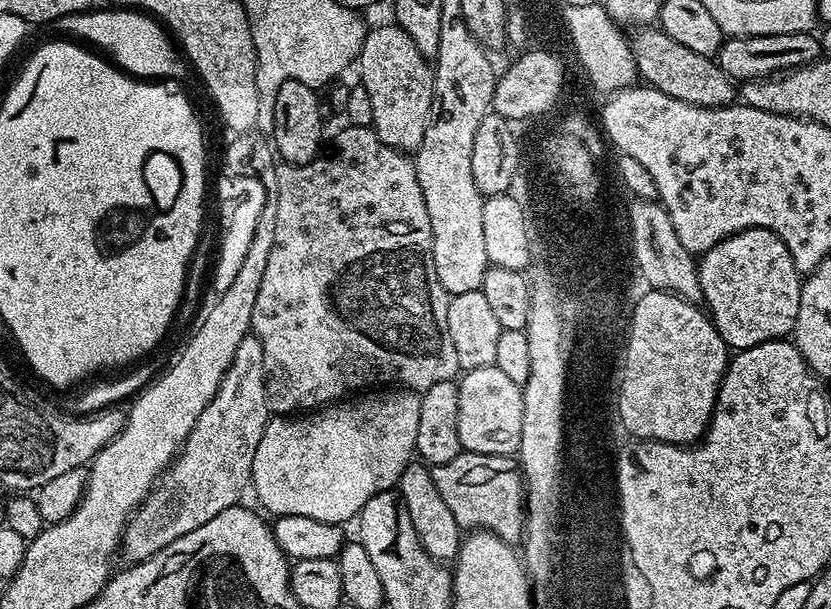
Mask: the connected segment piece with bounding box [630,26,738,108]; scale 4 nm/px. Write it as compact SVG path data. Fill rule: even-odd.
M644 26L636 37L631 37L632 57L636 60L639 79L645 85L662 90L662 94L670 94L670 98L678 98L687 104L699 108L722 108L737 99L737 85L730 79L719 63L711 56L694 54L694 50L686 50L679 42L674 42L670 34L661 32L659 27Z

